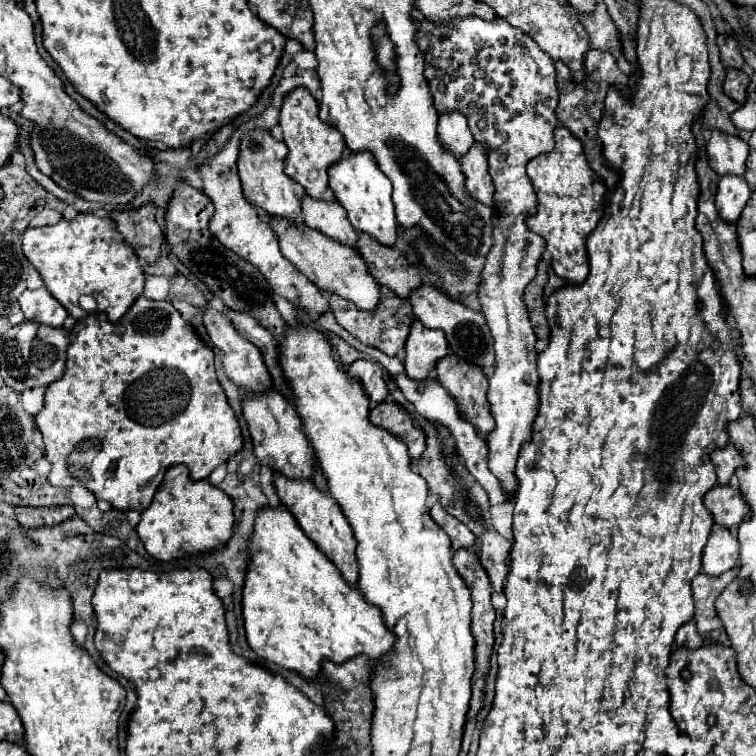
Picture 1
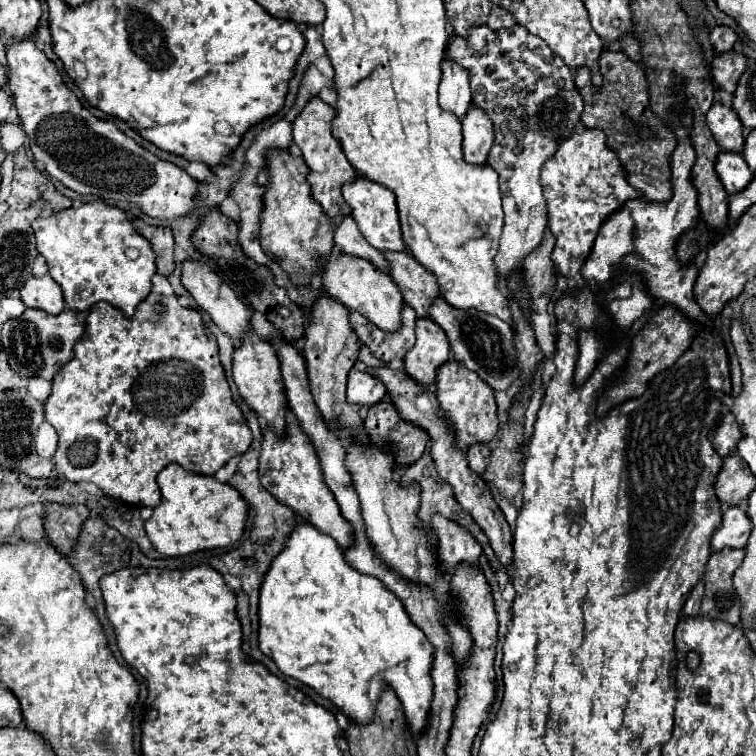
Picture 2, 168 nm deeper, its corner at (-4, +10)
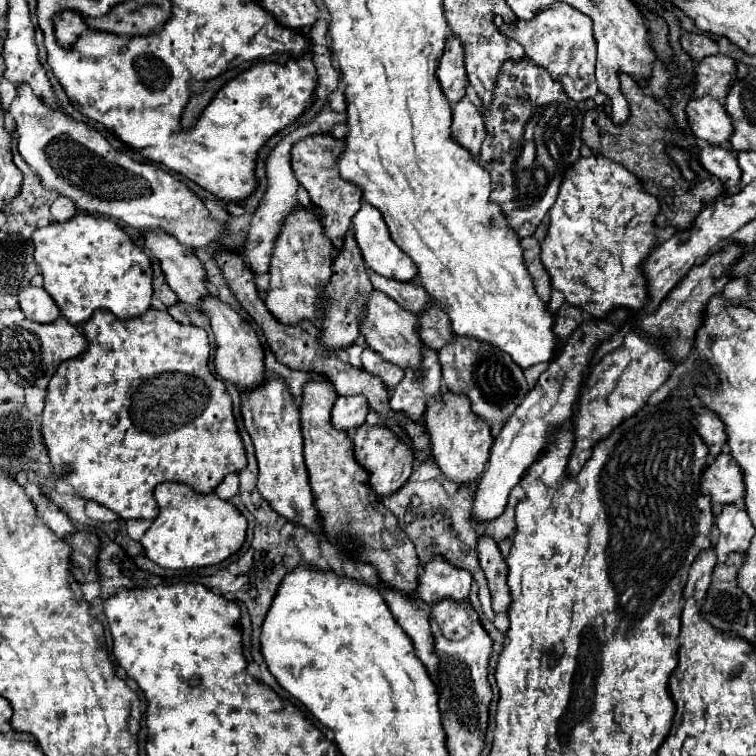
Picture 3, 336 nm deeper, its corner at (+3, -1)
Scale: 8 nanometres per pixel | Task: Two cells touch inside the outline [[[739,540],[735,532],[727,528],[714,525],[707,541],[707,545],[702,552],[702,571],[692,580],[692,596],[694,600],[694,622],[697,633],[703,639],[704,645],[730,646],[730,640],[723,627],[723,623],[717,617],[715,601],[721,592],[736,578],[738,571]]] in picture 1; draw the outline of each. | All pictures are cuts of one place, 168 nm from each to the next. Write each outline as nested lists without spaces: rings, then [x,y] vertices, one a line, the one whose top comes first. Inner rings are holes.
[[[714,525],[702,552],[702,572],[714,577],[737,567],[739,547],[735,532]]]
[[[735,567],[714,577],[700,571],[698,576],[692,580],[694,622],[704,645],[730,646],[725,627],[717,617],[715,601],[736,578],[737,571],[738,567]]]

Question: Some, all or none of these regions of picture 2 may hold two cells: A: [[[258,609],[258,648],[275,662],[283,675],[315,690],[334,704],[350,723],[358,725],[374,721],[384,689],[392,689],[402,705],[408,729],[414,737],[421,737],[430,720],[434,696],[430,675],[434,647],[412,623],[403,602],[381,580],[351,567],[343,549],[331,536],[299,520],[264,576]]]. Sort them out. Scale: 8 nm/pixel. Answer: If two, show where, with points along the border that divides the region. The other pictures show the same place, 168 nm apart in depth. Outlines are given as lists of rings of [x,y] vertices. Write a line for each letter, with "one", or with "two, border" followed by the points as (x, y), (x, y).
A: one

